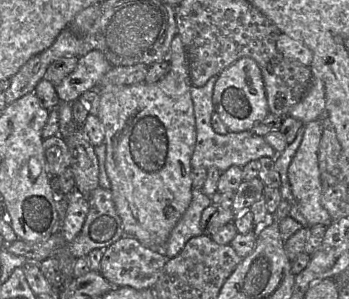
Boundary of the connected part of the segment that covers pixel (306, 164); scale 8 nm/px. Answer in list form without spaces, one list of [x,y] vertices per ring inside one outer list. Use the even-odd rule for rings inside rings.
[[[314,120],[304,125],[302,141],[288,168],[288,179],[292,194],[298,202],[298,208],[308,226],[317,224],[328,227],[333,219],[321,203],[322,184],[318,166],[318,149],[322,135],[322,120]]]

